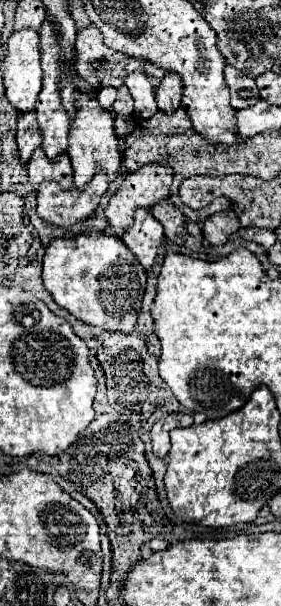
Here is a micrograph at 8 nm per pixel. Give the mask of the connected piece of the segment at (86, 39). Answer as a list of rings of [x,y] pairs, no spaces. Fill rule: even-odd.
[[[90,25],[76,35],[76,73],[92,89],[106,85],[120,87],[124,85],[128,73],[134,73],[146,65],[144,59],[128,57],[120,51],[112,51],[102,43],[100,31]]]

